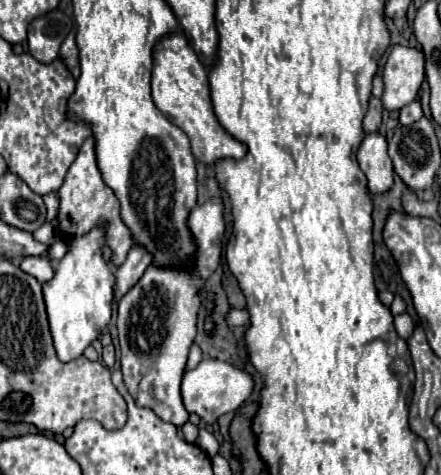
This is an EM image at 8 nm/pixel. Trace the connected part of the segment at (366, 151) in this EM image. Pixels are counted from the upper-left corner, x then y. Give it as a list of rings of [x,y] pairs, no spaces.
[[[366,132],[356,152],[356,160],[368,178],[368,190],[372,194],[386,192],[392,186],[394,168],[386,146],[388,142],[380,132]]]

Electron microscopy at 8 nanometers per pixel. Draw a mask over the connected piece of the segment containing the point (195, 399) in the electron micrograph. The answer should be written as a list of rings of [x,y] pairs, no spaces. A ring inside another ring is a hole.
[[[214,358],[202,360],[194,370],[186,372],[184,380],[182,380],[184,408],[188,412],[196,412],[206,422],[216,422],[218,416],[235,412],[244,404],[244,400],[252,394],[252,390],[254,390],[254,380],[248,372],[244,372],[244,370],[240,370],[228,362],[214,360]],[[216,406],[220,406],[220,410],[216,410]]]

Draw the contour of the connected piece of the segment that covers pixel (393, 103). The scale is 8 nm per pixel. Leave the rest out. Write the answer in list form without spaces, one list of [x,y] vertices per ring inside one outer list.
[[[394,46],[384,64],[382,106],[392,112],[416,100],[424,82],[424,54],[420,48]]]

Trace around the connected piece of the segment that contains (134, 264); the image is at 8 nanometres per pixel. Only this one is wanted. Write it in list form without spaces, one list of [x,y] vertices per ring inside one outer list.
[[[132,246],[128,252],[126,262],[114,272],[116,284],[114,284],[114,300],[120,300],[144,274],[144,270],[150,266],[150,256],[144,252],[144,248]]]

